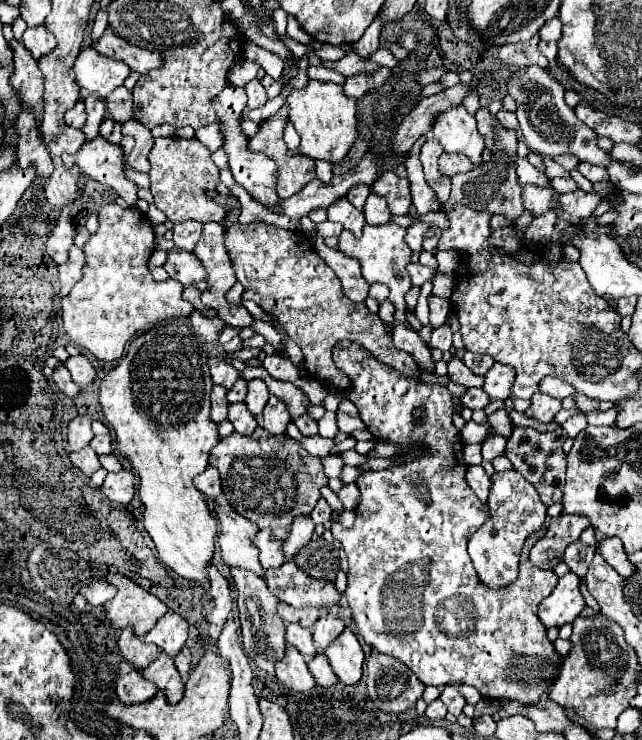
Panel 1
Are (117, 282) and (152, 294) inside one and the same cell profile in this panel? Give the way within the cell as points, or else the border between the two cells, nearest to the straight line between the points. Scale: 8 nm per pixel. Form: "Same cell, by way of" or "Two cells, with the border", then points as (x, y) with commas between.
Same cell, by way of (135, 287)

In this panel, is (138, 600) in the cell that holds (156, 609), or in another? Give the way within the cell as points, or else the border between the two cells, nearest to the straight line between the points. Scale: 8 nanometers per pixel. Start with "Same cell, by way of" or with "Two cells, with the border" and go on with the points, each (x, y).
Same cell, by way of (147, 603)

